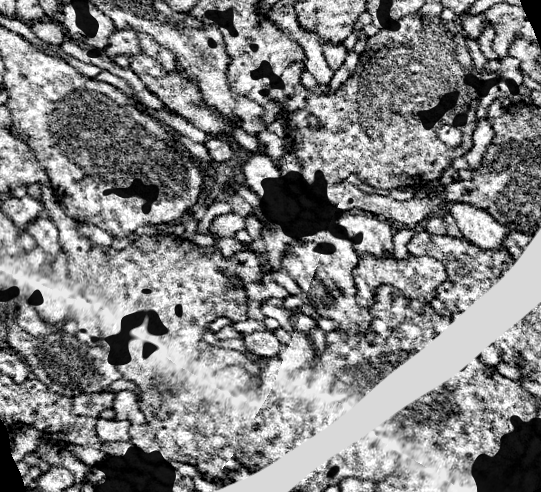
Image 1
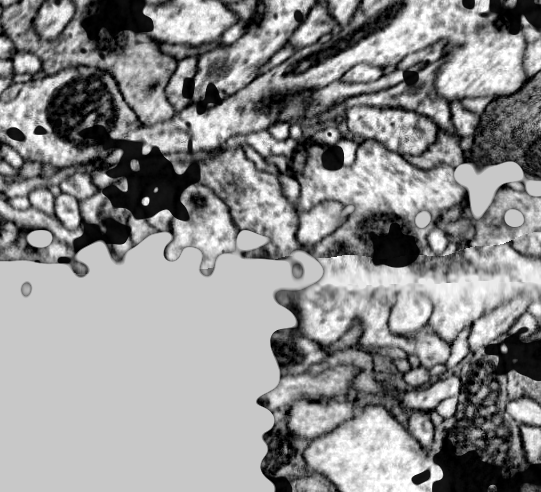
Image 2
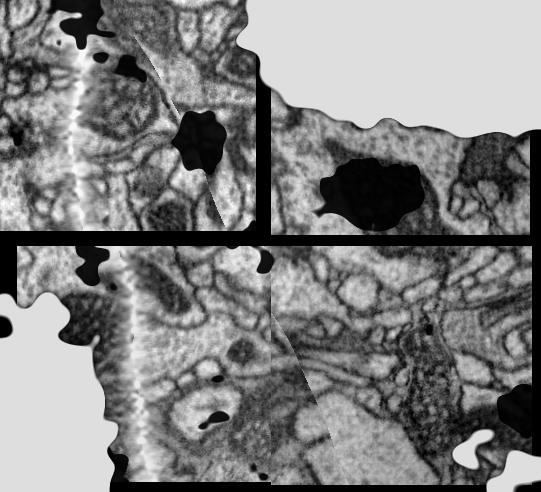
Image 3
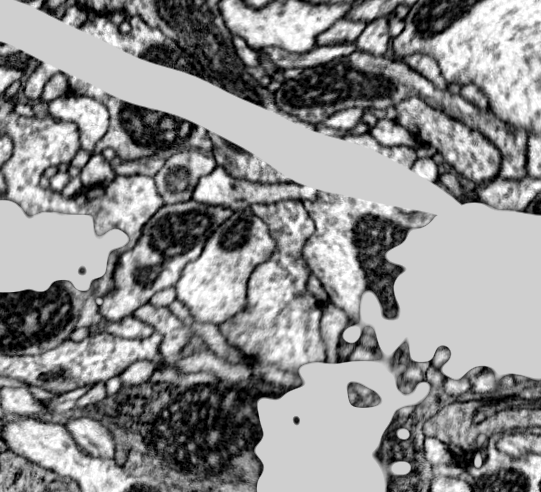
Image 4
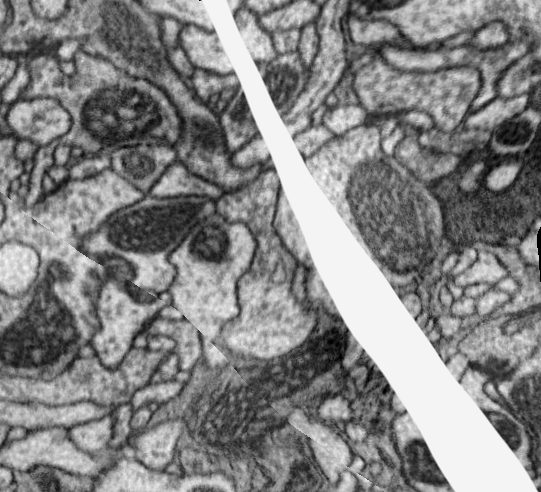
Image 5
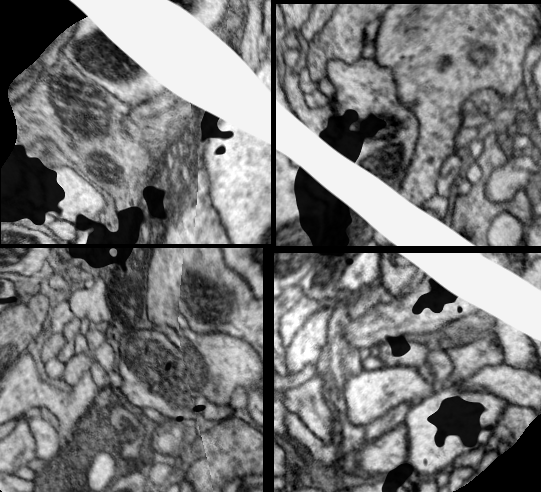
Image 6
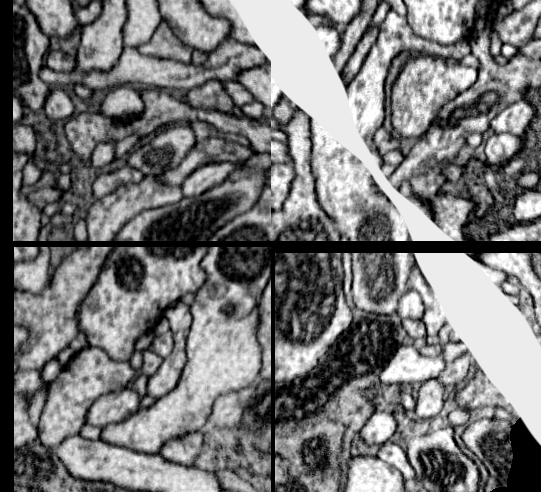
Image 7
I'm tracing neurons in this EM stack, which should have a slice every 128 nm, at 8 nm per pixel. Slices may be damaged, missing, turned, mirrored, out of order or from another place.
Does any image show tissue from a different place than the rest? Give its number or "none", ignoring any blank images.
1

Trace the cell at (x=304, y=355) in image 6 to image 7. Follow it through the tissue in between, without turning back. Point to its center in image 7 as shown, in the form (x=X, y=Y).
(x=157, y=261)

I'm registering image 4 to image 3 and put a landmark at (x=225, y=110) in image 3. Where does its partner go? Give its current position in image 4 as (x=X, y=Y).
(x=263, y=174)

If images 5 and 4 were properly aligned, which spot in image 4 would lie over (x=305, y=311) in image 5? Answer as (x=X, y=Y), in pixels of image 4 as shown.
(x=335, y=321)

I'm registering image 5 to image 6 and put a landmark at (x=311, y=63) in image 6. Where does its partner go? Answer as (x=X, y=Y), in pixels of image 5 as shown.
(x=139, y=376)

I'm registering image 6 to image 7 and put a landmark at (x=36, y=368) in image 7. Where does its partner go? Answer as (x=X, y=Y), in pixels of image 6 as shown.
(x=386, y=11)

